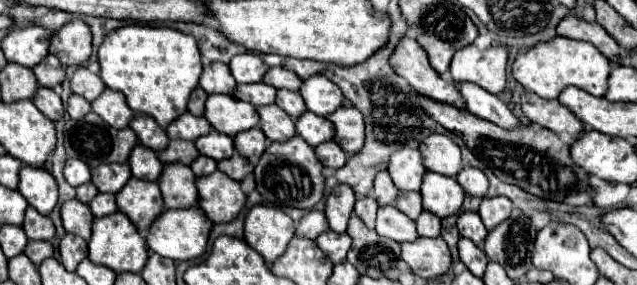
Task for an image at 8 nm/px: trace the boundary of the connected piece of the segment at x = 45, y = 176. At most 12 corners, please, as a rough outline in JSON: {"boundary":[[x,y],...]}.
{"boundary":[[24,166],[18,192],[40,214],[58,202],[58,184],[44,168]]}

